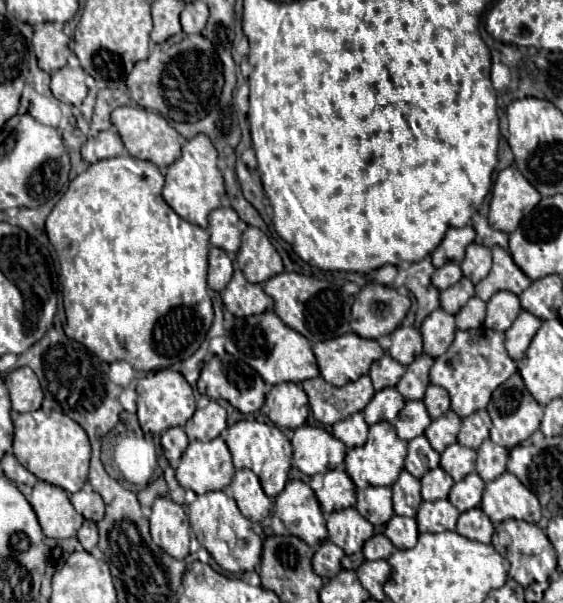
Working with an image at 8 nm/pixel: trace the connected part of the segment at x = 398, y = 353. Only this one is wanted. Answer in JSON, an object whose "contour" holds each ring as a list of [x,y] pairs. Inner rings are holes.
{"contour":[[[397,327],[391,333],[391,349],[389,355],[399,361],[401,365],[411,365],[415,361],[415,357],[419,357],[423,353],[421,347],[421,333],[415,327]]]}

